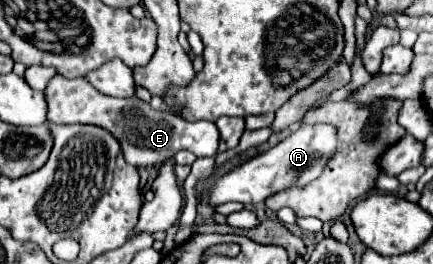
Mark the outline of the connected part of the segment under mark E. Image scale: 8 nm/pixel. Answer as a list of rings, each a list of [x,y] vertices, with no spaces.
[[[55,74],[47,88],[47,122],[53,124],[93,124],[113,132],[121,144],[121,152],[125,162],[141,168],[141,166],[161,166],[165,160],[171,160],[177,152],[189,150],[195,156],[213,156],[219,146],[219,130],[213,122],[187,122],[181,116],[173,116],[165,110],[155,110],[151,104],[131,98],[113,98],[97,92],[85,78],[65,78]]]

